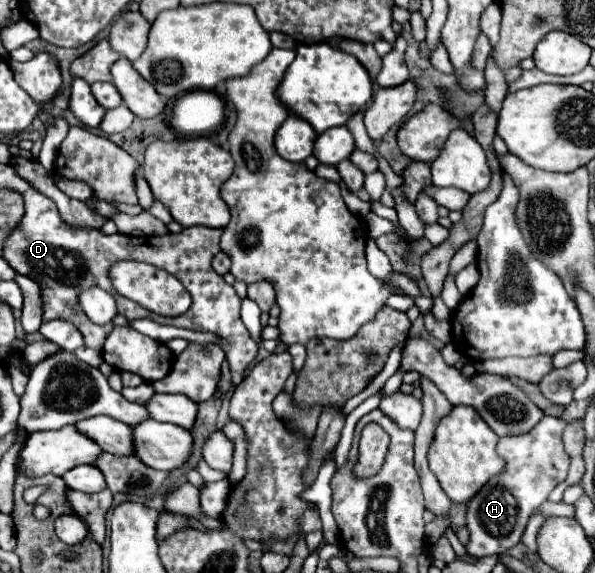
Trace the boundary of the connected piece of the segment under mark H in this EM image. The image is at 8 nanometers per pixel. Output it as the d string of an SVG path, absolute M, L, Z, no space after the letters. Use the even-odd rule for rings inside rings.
M544 417L530 433L508 435L498 443L498 453L506 459L506 473L492 477L488 485L468 503L470 541L466 551L474 557L502 555L502 539L520 539L530 513L546 501L550 491L568 475L568 455L562 443L566 423L556 417Z

